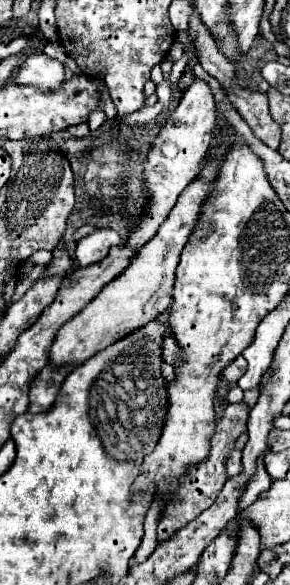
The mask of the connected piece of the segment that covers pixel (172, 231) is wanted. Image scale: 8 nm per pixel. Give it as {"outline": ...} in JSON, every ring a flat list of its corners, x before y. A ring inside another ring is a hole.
{"outline":[[206,164,202,168,200,176,180,194,176,206,172,208,172,212,168,214,166,222,160,226,156,236,150,242,146,242,142,250,136,254,136,262,130,262,130,266,118,278,114,278,108,286,104,286,102,292,88,306,84,306,74,318,70,318,58,330,48,352,48,364,80,366,96,352,104,350,112,342,124,338,132,330,154,320,160,312,164,312,170,306,174,272,180,260,180,252,198,222,202,204,212,192,212,180,216,176,218,168,214,164]]}

